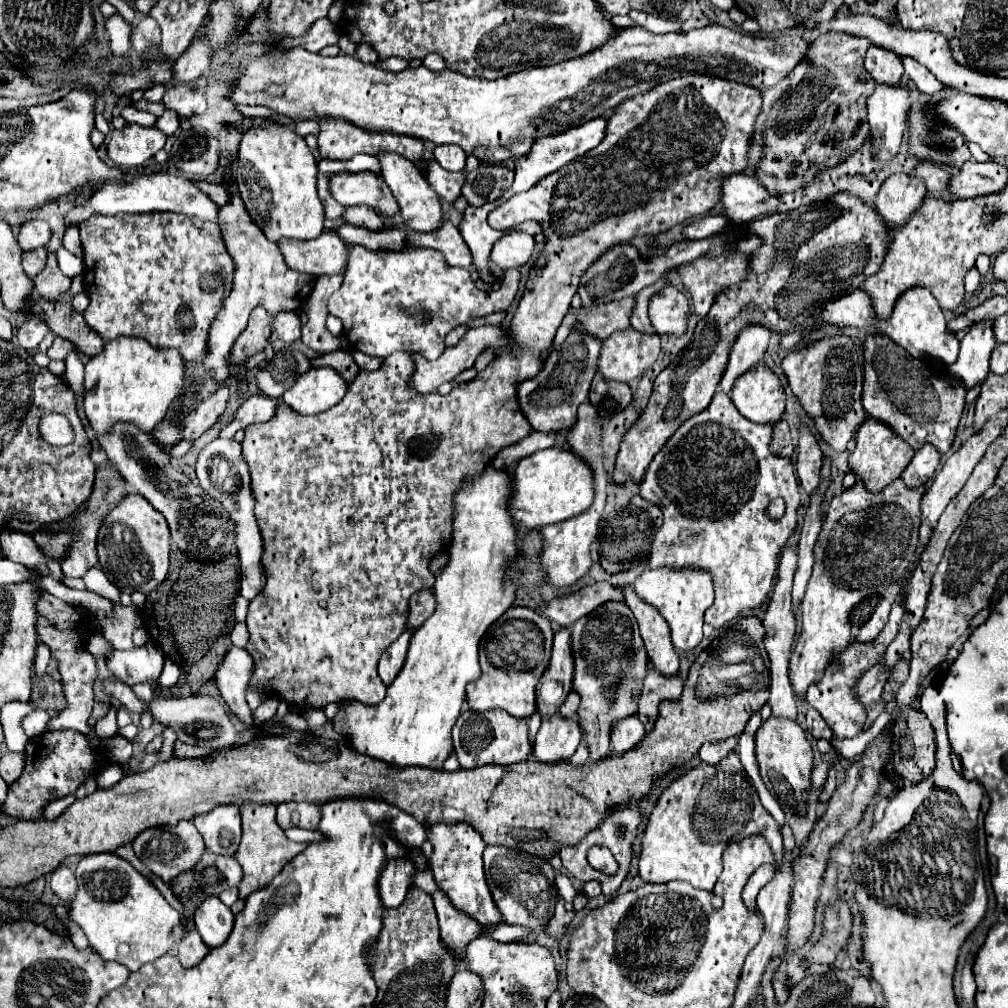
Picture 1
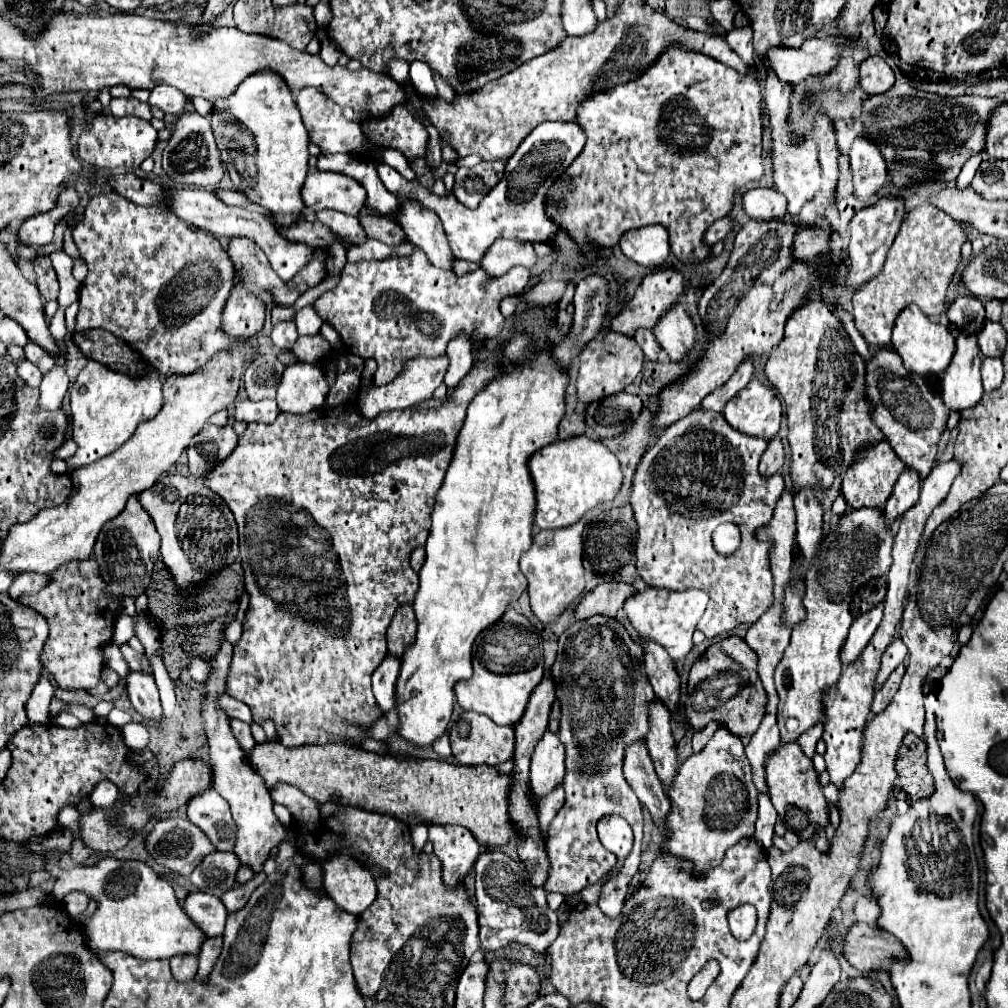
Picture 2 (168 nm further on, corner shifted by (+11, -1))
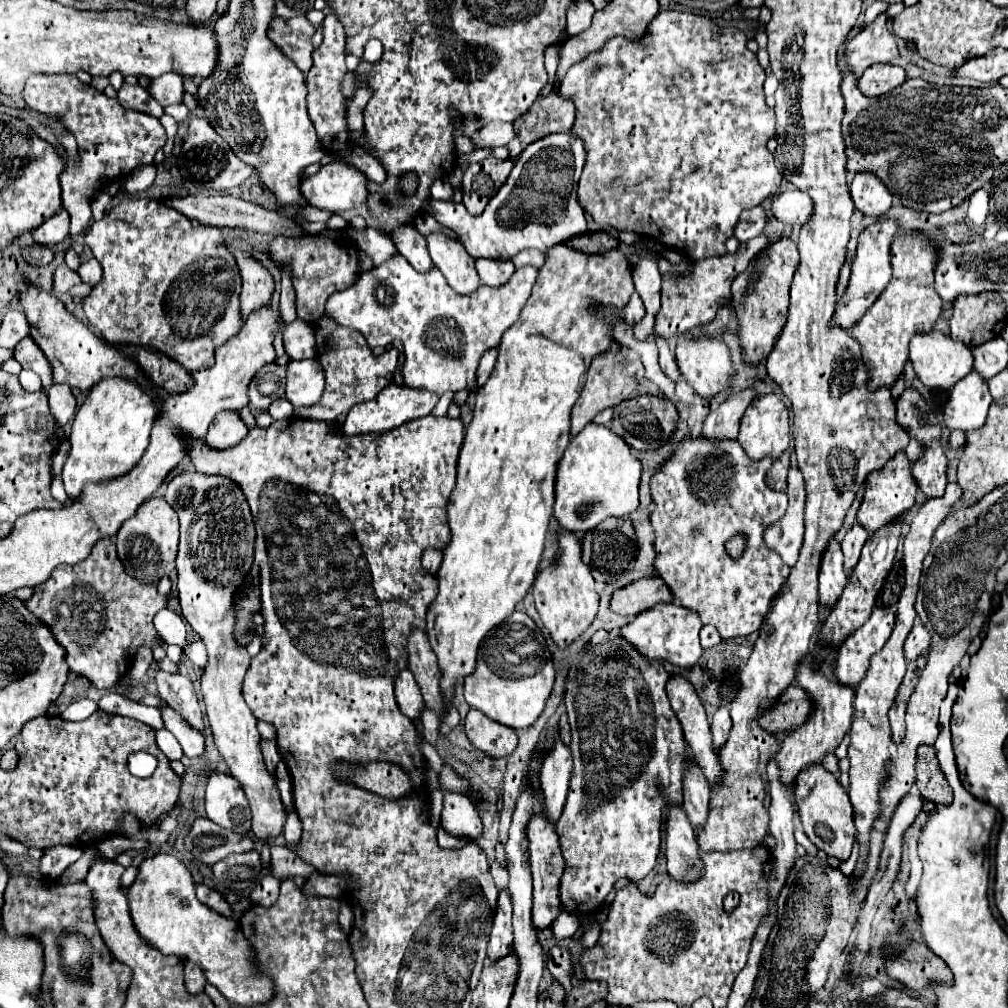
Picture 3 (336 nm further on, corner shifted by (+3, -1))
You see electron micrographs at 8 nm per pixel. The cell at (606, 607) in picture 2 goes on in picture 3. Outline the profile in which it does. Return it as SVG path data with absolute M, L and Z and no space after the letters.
M649 577L649 579L637 579L617 589L609 601L609 609L617 615L637 617L641 611L657 603L669 603L671 599L673 597L669 597L669 589L665 589L661 579Z

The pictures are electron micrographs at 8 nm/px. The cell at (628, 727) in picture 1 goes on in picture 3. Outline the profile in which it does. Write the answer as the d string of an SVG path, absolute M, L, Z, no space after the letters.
M681 805L667 807L665 819L665 833L667 833L667 871L671 877L679 881L697 879L697 871L701 871L699 861L699 845L695 841L693 827L687 819L687 813Z

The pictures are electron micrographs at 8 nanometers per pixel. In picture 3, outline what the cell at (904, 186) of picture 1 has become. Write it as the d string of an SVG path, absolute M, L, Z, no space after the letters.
M883 219L861 231L857 241L857 251L851 263L849 287L845 295L837 301L837 309L833 317L833 321L837 321L837 325L841 325L843 329L851 329L865 315L865 311L875 303L881 291L887 287L891 279L891 243L897 231L899 231L899 223L895 219Z

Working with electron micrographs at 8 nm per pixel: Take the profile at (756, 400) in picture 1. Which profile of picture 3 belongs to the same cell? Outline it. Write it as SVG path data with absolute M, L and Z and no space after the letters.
M769 393L769 395L759 395L745 411L741 417L741 427L737 441L743 445L745 453L751 459L761 459L761 457L779 457L783 451L789 447L789 421L787 421L787 407L781 401L779 395Z

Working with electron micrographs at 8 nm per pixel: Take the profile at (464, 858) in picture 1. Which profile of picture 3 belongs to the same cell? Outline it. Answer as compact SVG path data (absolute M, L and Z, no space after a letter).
M447 793L445 795L445 805L441 813L441 827L457 837L457 839L467 839L469 843L479 841L483 835L483 823L481 817L471 803L469 797L463 797L459 793Z

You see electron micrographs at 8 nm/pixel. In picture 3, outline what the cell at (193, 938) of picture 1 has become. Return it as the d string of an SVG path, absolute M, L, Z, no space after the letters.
M185 961L185 987L189 993L199 993L205 987L205 975L201 973L201 967L193 965L191 961Z

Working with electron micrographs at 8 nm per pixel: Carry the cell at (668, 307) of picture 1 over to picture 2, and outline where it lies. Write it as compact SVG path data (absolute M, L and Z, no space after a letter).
M675 305L675 309L669 309L665 317L659 319L657 327L653 329L653 335L657 337L669 359L679 363L687 355L687 351L693 349L697 333L695 323L685 313L683 305Z

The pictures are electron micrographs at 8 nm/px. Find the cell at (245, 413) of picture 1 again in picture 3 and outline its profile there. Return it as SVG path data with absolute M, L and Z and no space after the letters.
M277 399L271 403L269 407L269 415L273 419L285 419L285 417L291 417L293 415L293 405L287 401L287 399Z

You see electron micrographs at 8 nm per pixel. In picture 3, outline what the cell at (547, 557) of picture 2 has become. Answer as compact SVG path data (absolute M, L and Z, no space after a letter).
M573 533L559 535L557 559L539 571L533 585L533 597L543 625L559 647L567 647L567 643L593 623L599 607L599 595L593 589L593 575L589 567L581 561L581 539Z

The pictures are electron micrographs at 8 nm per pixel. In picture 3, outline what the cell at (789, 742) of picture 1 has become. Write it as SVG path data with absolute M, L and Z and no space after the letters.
M819 763L805 765L801 773L797 773L795 777L793 793L803 831L811 839L811 843L817 845L817 849L825 851L827 855L845 861L855 841L855 825L853 825L853 811L849 797L845 789L839 785L837 777Z

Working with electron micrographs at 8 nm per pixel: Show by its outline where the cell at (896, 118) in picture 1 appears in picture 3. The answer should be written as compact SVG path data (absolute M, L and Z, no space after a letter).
M857 171L851 181L851 197L855 209L863 215L883 215L891 207L891 193L873 171Z

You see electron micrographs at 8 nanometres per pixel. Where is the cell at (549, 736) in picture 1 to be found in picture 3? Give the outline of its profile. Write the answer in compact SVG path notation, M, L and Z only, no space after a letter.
M557 739L547 757L543 759L541 767L541 789L545 795L545 813L549 813L551 821L557 821L557 817L563 811L565 797L569 791L569 779L571 779L571 751L569 747Z

